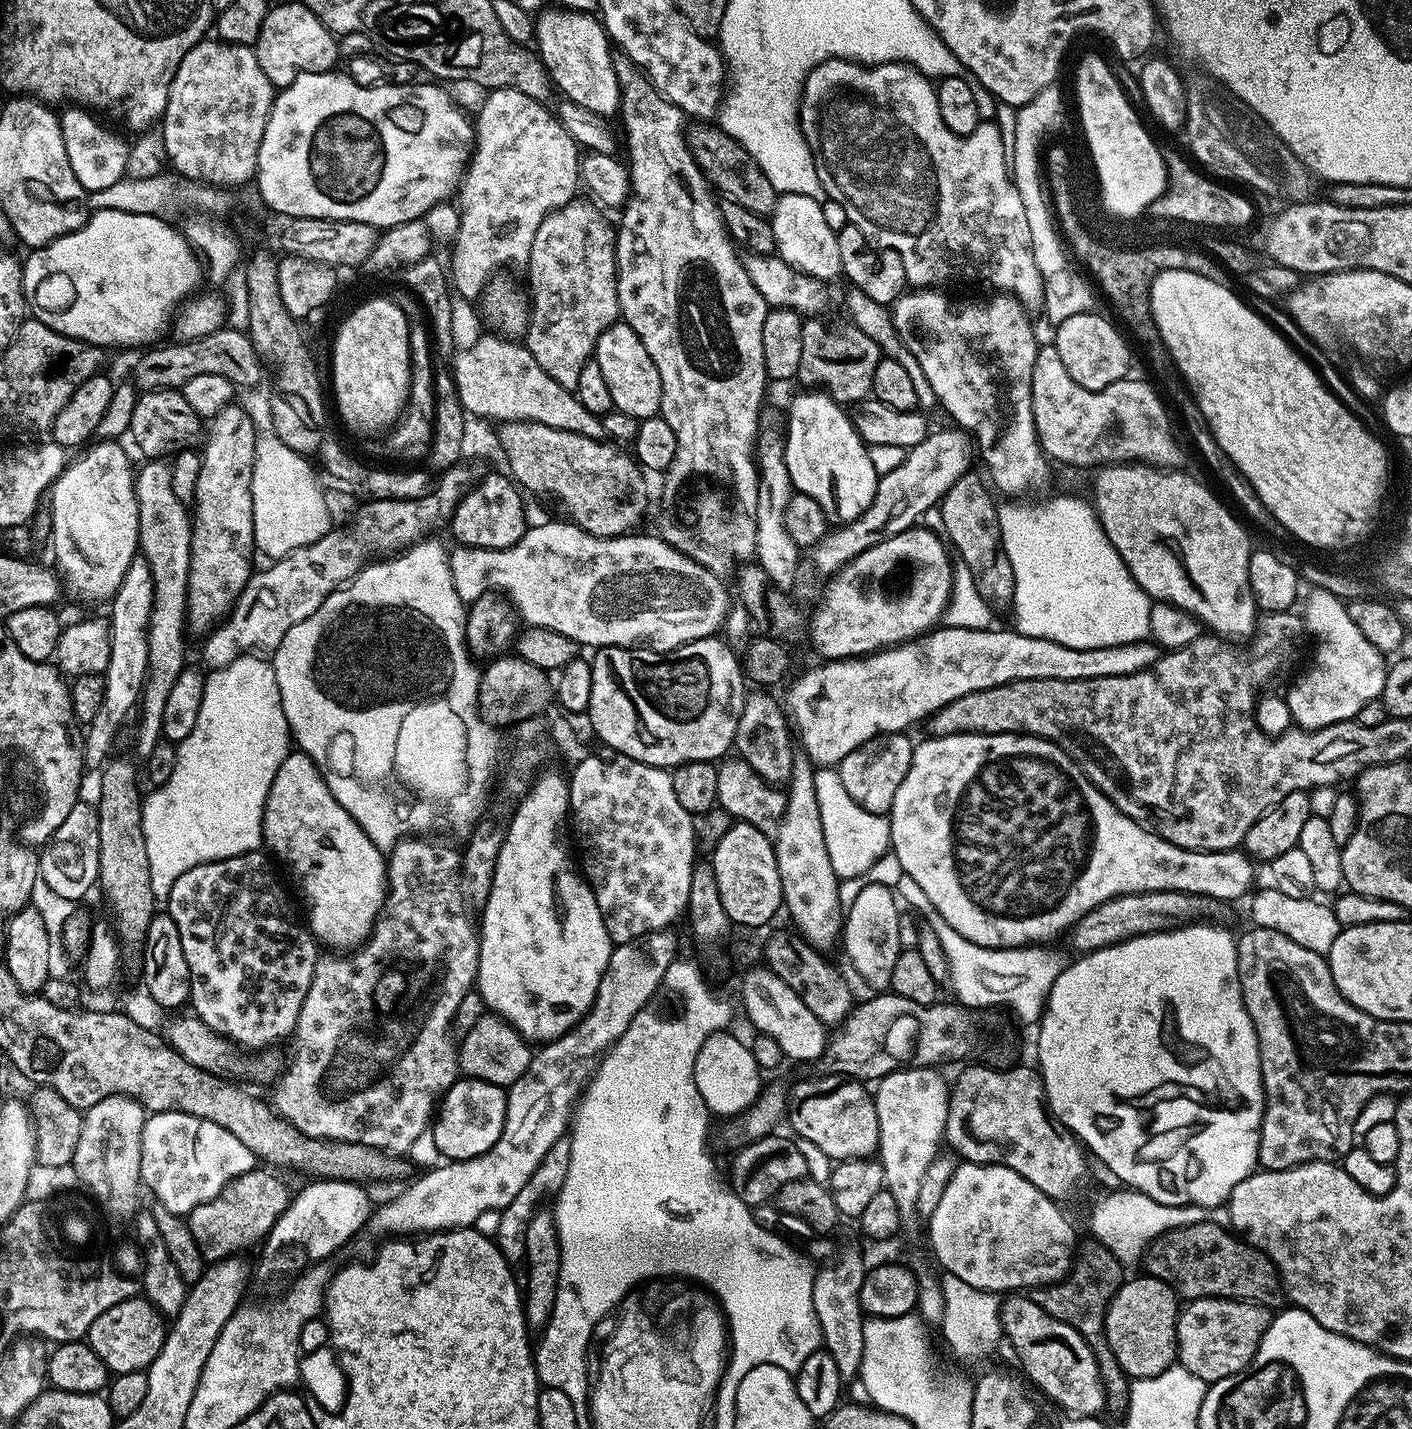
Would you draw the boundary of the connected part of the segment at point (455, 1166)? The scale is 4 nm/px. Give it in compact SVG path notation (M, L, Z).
M665 927L613 947L610 962L598 982L598 994L591 1010L565 1036L547 1041L541 1047L544 1049L533 1055L530 1066L526 1066L526 1074L522 1074L522 1078L515 1080L507 1089L506 1122L502 1126L498 1142L494 1142L494 1146L490 1146L486 1154L478 1154L469 1160L444 1162L441 1163L441 1168L436 1168L425 1176L417 1175L407 1185L409 1188L405 1192L404 1189L397 1191L395 1196L385 1199L373 1211L368 1217L367 1231L372 1231L376 1236L384 1236L380 1238L408 1238L411 1237L411 1232L431 1234L454 1228L470 1228L477 1223L475 1220L482 1219L487 1212L496 1214L508 1207L534 1174L546 1152L554 1146L554 1142L569 1131L574 1105L580 1099L592 1073L596 1071L597 1057L607 1052L618 1038L622 1038L634 1017L651 1005L648 1003L651 1002L652 995L659 990L664 975L668 968L670 972L678 956L676 936L670 931L672 930Z

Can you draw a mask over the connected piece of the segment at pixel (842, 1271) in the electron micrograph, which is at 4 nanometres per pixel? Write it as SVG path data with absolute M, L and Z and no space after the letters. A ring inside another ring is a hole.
M844 1252L824 1269L815 1273L814 1310L818 1314L820 1329L824 1335L823 1347L838 1365L841 1381L856 1380L860 1375L863 1354L863 1326L866 1314L860 1305L860 1291L864 1281L866 1263L856 1252ZM837 1259L837 1260L836 1260ZM836 1260L836 1261L835 1261ZM833 1263L833 1264L832 1264Z

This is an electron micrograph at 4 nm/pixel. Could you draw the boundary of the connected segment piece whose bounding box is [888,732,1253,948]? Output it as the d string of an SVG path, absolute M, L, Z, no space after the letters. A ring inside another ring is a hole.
M967 732L961 736L933 736L924 738L912 750L910 770L894 794L892 811L888 821L890 830L890 851L898 858L900 872L912 879L911 883L926 894L938 914L962 938L974 942L983 948L1022 948L1040 946L1052 942L1055 936L1069 931L1090 910L1102 906L1102 902L1116 896L1125 896L1135 892L1188 892L1192 896L1212 896L1221 902L1236 900L1239 896L1249 895L1248 887L1252 884L1252 864L1243 851L1231 852L1195 852L1174 846L1166 842L1157 832L1139 824L1114 806L1102 790L1098 790L1088 775L1080 768L1080 763L1065 748L1060 748L1053 740L1043 740L1041 736L1025 736L1018 732L1003 732L985 736L982 732Z

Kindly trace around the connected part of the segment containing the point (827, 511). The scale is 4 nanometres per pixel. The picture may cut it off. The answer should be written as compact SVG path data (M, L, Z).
M804 390L801 396L793 398L792 405L788 408L788 436L786 432L784 457L793 489L814 498L814 502L822 506L824 517L828 519L829 525L853 524L867 510L870 502L874 502L878 477L873 464L870 463L868 445L856 433L851 415L823 391Z

